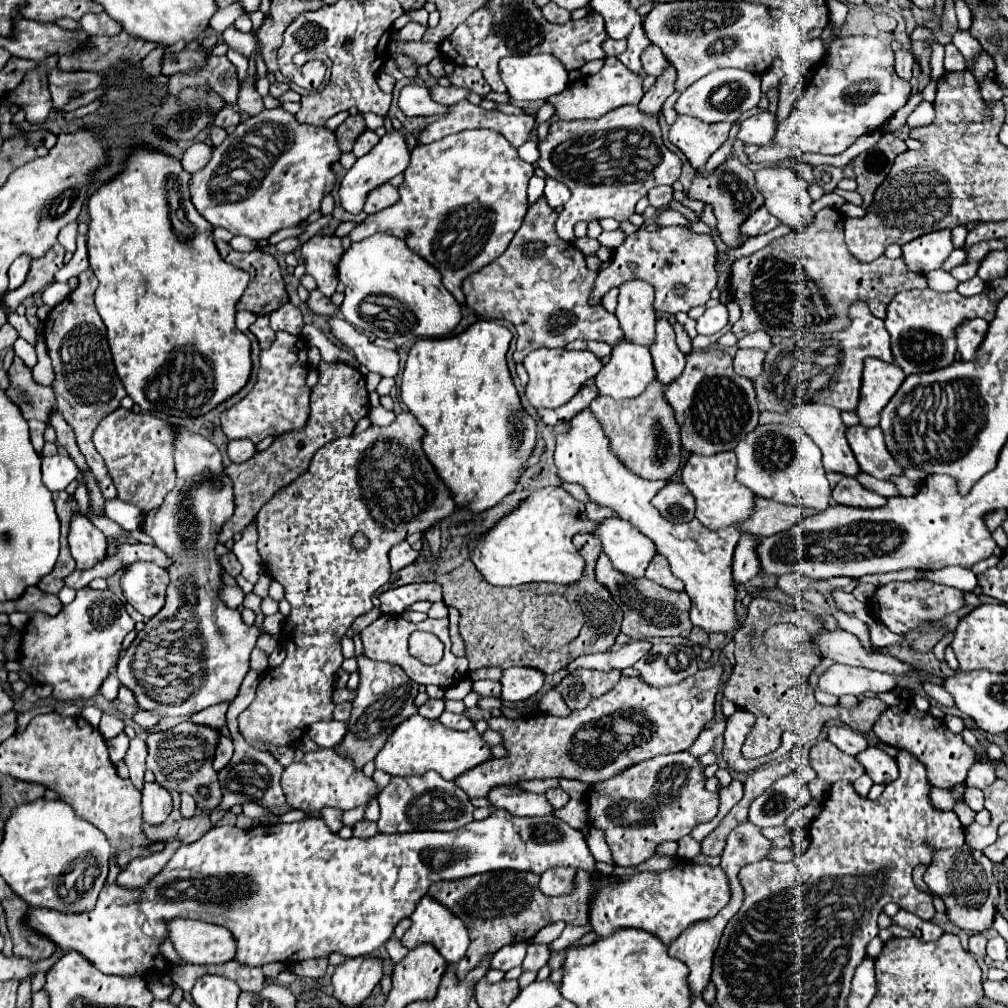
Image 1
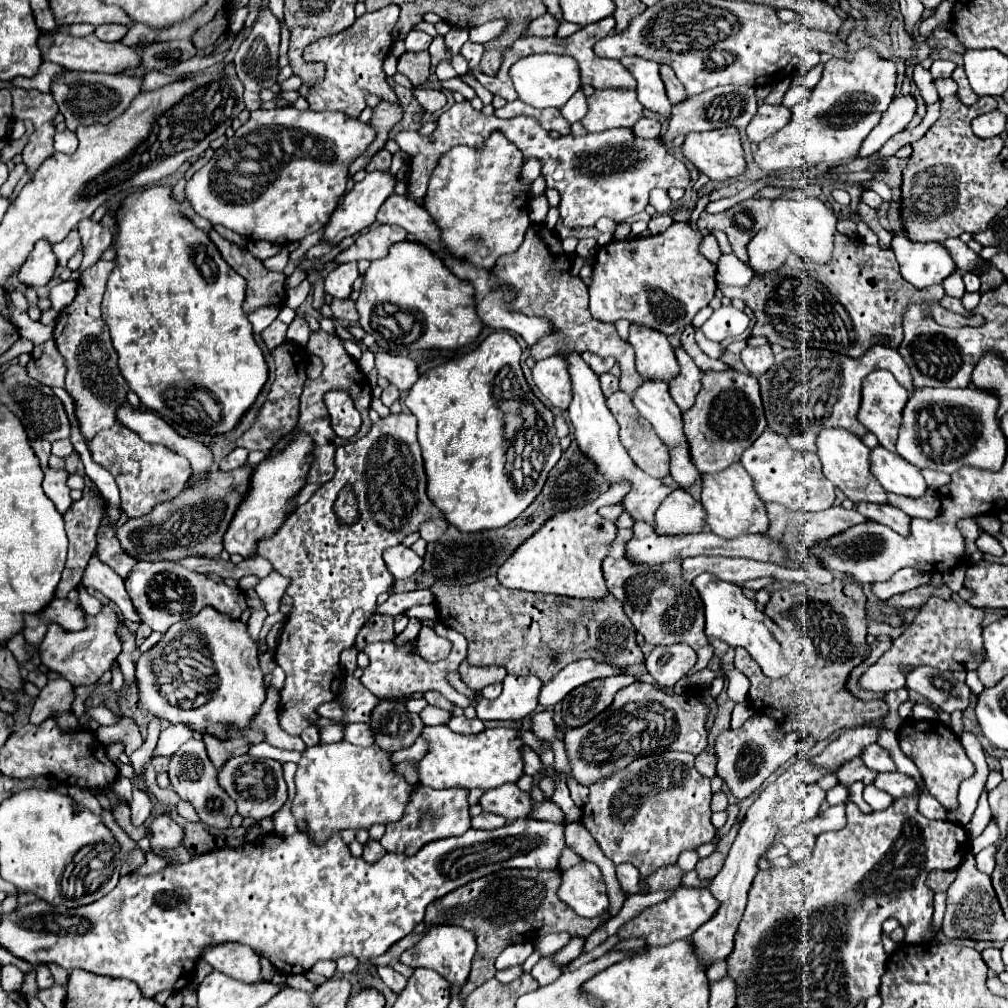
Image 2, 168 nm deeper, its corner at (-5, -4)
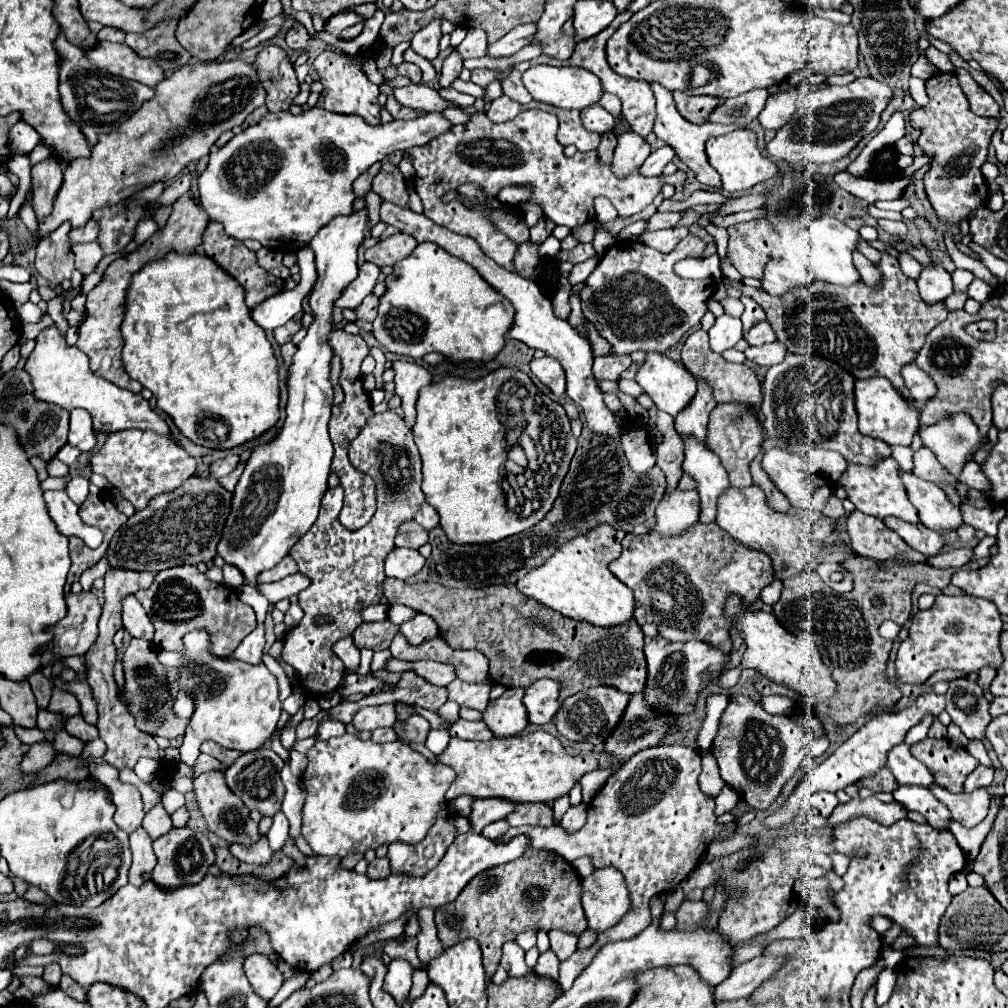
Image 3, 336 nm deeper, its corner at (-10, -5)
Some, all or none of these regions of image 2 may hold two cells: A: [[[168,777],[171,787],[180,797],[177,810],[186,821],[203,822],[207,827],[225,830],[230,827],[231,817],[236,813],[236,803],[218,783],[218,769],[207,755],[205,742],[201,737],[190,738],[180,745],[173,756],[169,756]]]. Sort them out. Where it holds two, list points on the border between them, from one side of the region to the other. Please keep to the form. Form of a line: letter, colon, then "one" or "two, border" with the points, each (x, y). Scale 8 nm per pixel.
A: two, border (181, 801), (187, 801), (196, 811), (199, 819)

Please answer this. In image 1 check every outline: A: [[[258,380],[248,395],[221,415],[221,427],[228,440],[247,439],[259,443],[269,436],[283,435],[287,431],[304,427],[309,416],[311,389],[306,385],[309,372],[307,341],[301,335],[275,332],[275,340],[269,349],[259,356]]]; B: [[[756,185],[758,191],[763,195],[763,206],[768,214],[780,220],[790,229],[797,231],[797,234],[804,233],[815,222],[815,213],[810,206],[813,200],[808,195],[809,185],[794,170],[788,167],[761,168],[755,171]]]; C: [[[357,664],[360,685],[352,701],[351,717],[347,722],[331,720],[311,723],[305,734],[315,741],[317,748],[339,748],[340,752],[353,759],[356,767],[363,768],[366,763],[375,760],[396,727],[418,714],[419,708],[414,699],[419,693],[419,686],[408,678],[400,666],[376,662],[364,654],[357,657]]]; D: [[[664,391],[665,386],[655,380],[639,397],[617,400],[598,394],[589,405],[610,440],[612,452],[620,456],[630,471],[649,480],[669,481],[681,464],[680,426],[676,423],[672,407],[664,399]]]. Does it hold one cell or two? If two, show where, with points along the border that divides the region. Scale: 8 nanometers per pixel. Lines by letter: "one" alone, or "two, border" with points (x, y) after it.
A: one
B: one
C: two, border (347, 722), (347, 730), (343, 739), (334, 746)
D: one

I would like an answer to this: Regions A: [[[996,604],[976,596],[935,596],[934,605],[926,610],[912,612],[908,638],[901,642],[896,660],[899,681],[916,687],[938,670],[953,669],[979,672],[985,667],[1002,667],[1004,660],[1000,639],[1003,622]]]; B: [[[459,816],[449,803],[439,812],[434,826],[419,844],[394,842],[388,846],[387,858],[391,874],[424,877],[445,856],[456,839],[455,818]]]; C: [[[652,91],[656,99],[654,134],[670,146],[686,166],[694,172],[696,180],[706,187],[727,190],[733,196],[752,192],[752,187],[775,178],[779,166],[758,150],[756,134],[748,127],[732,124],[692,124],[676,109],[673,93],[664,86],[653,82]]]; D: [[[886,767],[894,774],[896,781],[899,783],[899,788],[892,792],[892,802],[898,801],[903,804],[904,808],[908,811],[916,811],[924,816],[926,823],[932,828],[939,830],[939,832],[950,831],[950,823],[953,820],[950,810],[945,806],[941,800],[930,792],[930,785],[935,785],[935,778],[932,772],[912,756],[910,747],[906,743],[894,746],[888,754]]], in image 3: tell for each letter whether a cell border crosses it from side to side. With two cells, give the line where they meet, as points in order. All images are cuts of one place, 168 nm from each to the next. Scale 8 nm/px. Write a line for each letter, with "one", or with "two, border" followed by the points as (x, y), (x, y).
A: one
B: one
C: two, border (738, 127), (711, 137), (705, 142), (707, 161), (720, 177), (723, 187)
D: two, border (899, 785), (913, 784), (929, 788)

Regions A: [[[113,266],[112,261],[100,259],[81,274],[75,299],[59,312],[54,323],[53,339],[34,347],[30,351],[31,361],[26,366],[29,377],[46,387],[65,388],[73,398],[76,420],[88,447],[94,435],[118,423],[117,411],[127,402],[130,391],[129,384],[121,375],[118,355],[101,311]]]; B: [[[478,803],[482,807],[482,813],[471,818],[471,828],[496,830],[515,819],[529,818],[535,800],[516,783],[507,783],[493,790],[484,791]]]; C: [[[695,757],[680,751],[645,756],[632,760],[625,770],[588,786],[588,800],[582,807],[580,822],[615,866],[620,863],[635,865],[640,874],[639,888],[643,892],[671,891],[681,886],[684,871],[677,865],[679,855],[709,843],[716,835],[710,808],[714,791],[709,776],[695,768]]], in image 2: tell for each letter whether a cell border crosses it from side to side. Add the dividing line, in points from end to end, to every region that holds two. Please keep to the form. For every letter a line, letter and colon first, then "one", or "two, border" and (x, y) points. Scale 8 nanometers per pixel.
A: two, border (53, 338), (54, 345), (66, 366), (64, 387)
B: two, border (482, 812), (499, 814), (508, 821)
C: two, border (676, 862), (659, 866), (650, 875), (640, 878)

